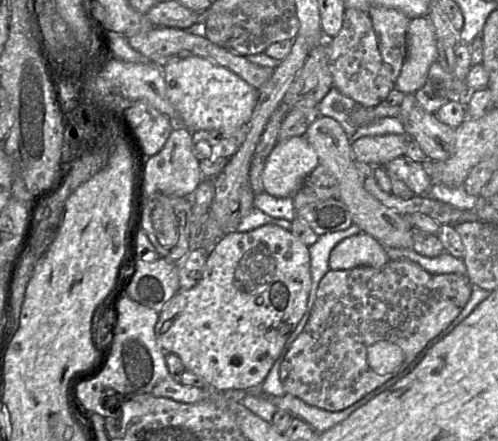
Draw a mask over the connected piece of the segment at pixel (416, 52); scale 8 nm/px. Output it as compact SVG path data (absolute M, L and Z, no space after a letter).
M428 17L411 19L407 32L407 55L395 88L415 94L427 80L430 66L438 61L434 26Z

